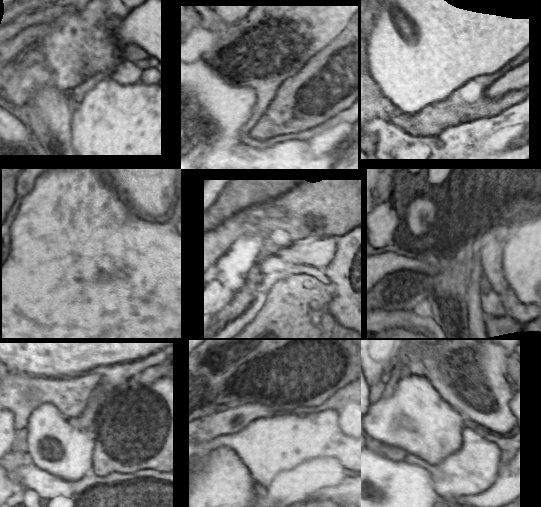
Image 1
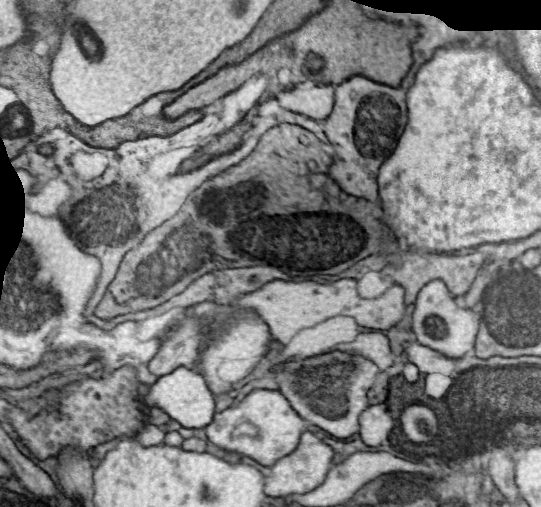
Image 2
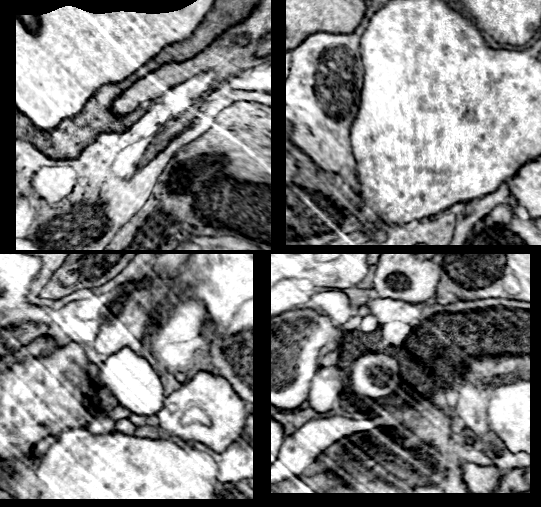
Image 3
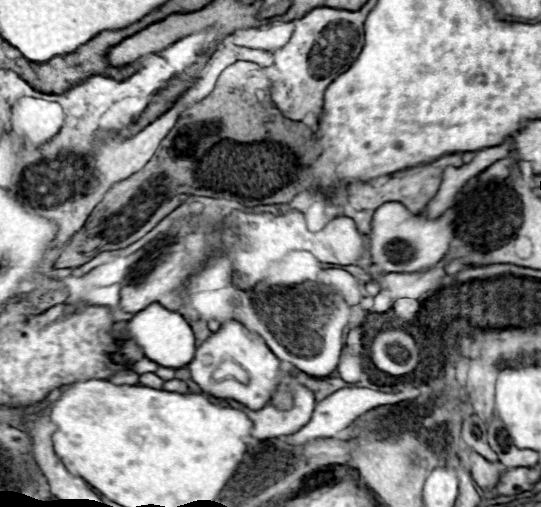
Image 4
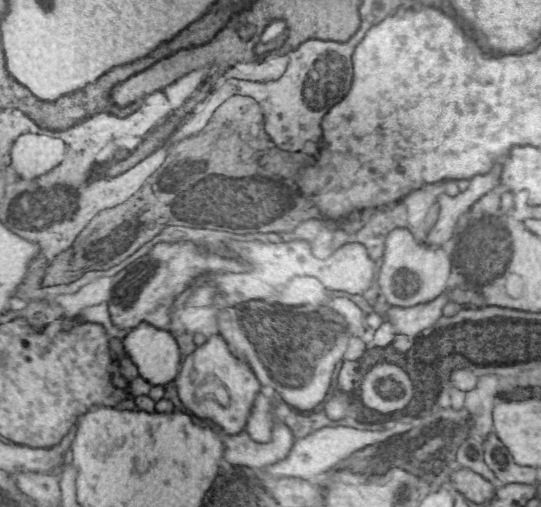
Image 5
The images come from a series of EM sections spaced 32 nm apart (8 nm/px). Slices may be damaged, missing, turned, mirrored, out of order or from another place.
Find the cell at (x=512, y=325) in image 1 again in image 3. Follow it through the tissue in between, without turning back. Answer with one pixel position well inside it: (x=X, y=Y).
(x=482, y=480)

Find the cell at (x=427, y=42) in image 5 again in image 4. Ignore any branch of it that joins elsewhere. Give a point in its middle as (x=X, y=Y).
(x=442, y=79)

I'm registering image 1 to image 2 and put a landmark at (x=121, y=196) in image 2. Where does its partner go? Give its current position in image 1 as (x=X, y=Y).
(x=272, y=34)

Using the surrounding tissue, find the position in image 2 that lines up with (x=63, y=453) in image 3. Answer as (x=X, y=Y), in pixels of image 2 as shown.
(x=117, y=460)

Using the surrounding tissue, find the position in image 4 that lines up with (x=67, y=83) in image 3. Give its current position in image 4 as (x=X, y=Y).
(x=64, y=26)

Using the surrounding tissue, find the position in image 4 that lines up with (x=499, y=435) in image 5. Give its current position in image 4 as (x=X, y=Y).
(x=502, y=413)

